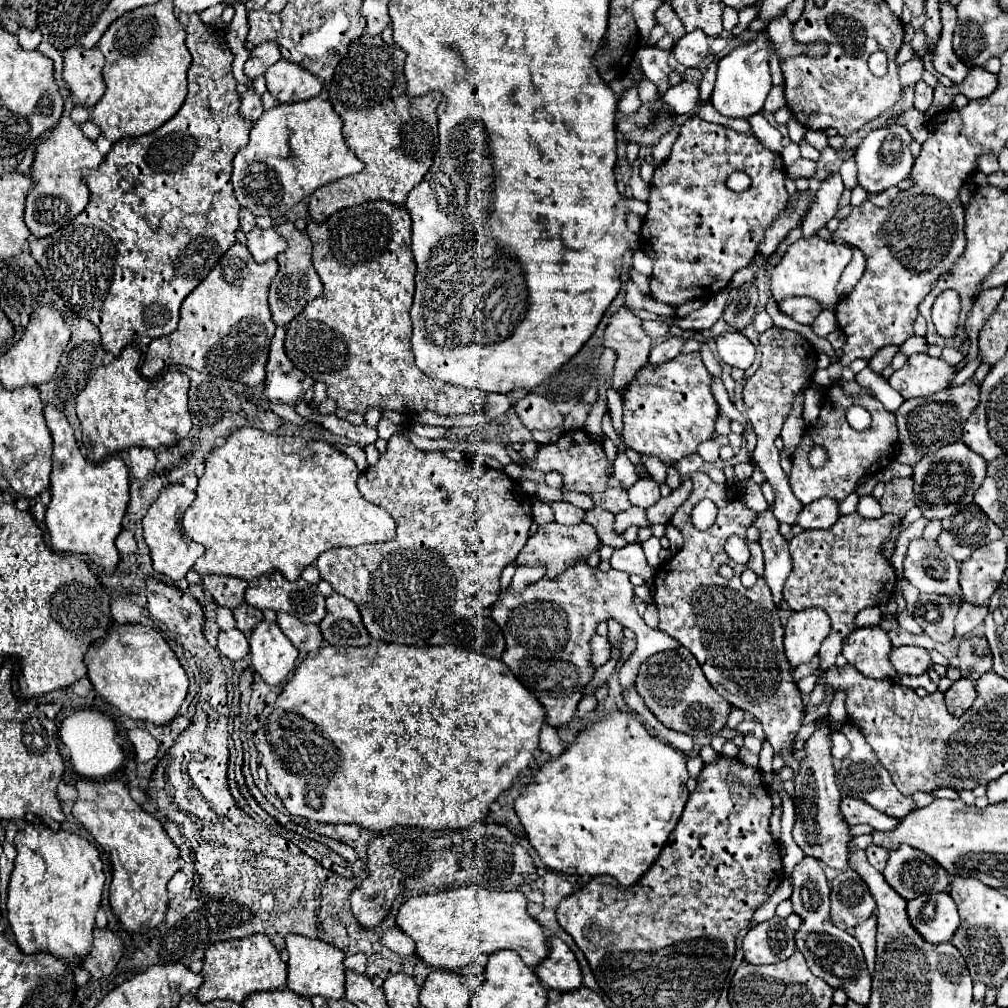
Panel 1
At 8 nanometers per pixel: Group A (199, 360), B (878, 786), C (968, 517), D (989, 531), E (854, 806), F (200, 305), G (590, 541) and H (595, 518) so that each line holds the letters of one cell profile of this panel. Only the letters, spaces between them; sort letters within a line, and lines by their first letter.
A F
B
C D
E
G
H

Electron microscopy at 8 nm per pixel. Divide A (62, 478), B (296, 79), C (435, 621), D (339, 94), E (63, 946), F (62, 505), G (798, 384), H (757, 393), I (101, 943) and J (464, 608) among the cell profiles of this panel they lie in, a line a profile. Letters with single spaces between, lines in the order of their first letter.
A F
B
C J
D
E
G H
I

